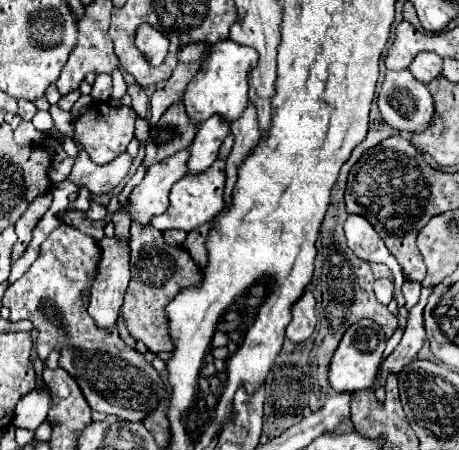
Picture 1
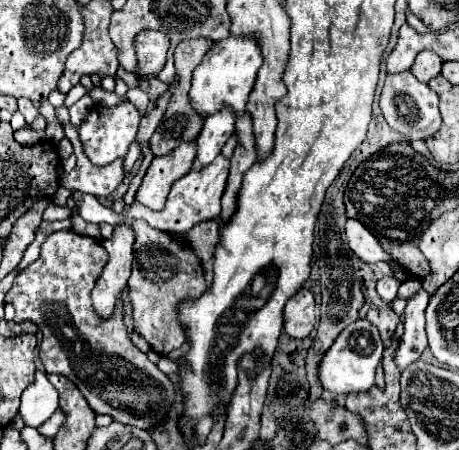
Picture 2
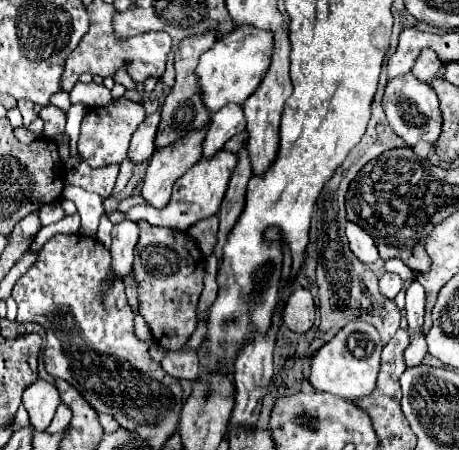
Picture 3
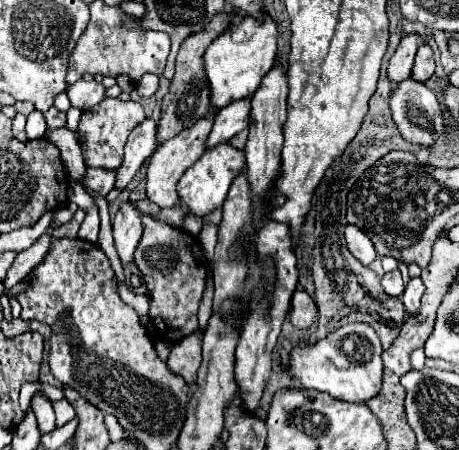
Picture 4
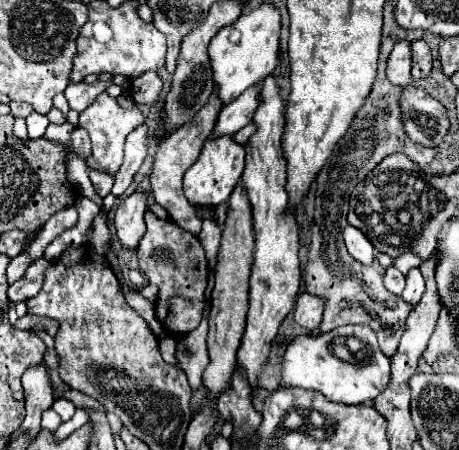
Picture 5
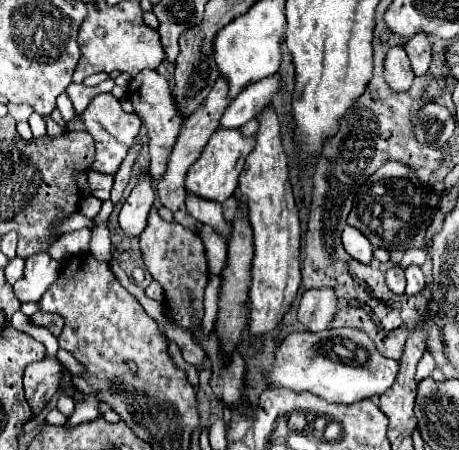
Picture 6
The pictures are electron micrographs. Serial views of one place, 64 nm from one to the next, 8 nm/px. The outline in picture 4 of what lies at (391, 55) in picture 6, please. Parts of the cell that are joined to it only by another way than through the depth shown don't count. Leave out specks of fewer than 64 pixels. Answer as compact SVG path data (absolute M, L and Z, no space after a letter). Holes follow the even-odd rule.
M404 36L394 52L394 56L388 62L388 78L394 84L400 84L402 80L406 80L410 76L412 70L412 62L414 62L414 54L418 44L422 44L424 38L422 36Z

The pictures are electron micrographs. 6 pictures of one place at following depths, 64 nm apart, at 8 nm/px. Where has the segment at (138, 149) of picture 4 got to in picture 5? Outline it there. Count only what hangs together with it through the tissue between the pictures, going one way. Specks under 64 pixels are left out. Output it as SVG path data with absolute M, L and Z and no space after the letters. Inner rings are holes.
M142 124L126 138L124 162L122 162L120 170L116 172L116 182L114 182L114 188L112 188L112 194L116 198L120 198L124 194L124 190L130 186L132 176L136 174L136 170L140 168L140 164L146 156L146 132L148 132L148 128Z

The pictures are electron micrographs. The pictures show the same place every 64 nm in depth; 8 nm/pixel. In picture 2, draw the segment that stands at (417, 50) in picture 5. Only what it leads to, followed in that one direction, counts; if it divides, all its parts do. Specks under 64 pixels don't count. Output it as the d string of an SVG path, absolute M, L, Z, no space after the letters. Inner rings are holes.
M422 50L410 68L410 72L420 82L430 82L434 76L440 74L440 70L442 70L442 60L436 52L430 52L430 50Z

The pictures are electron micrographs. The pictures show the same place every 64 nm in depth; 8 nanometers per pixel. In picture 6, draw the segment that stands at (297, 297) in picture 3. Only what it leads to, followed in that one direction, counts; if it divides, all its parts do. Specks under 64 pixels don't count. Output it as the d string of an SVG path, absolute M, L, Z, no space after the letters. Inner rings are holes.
M310 288L302 294L298 320L310 332L322 332L332 326L338 312L338 296L334 288Z

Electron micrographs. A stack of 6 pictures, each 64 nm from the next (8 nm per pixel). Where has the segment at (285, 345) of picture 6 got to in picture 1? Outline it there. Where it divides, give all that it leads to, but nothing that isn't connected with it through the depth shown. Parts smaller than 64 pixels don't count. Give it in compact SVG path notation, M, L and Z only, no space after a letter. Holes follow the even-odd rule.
M360 320L356 324L352 324L346 330L346 334L342 336L342 340L340 340L336 352L332 354L330 364L328 364L328 382L330 382L332 390L354 392L354 390L372 388L378 364L380 364L382 354L384 354L384 346L386 346L386 338L376 322Z

